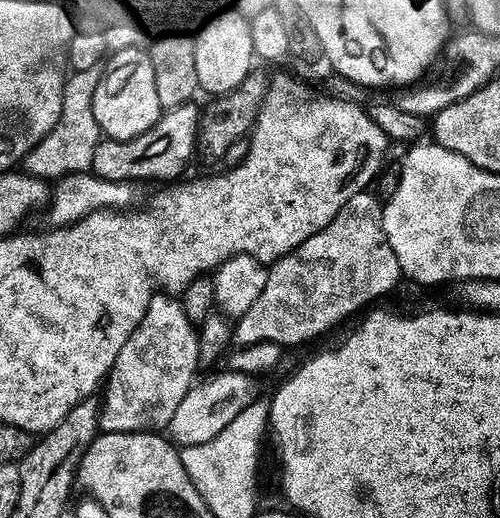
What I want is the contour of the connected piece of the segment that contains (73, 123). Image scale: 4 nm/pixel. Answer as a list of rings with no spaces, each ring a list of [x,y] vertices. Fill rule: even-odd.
[[[103,63],[91,68],[75,70],[64,79],[62,92],[62,116],[58,124],[30,148],[22,160],[23,173],[32,174],[45,180],[59,180],[66,174],[82,174],[91,171],[94,160],[94,148],[102,137],[98,120],[94,120],[94,93],[104,75]]]

